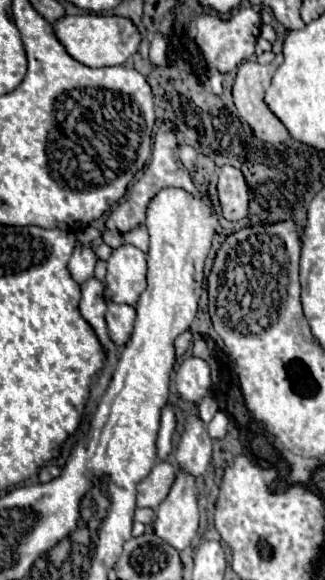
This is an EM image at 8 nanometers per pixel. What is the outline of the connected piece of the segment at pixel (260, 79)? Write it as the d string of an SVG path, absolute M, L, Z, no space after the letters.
M244 61L238 67L238 73L236 73L236 79L234 79L234 87L232 87L234 105L238 107L240 117L252 127L256 137L260 137L262 141L268 141L268 143L280 143L280 141L286 141L290 137L288 129L284 127L284 123L264 103L264 93L266 93L268 85L270 85L270 79L272 79L274 71L276 71L274 63L272 65L260 65L256 61Z

